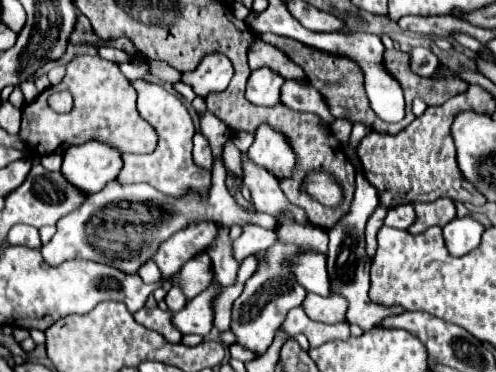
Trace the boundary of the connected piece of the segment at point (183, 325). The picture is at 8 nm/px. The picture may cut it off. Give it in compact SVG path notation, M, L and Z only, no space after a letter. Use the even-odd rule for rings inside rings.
M213 284L199 296L187 302L183 312L177 312L173 316L173 324L183 332L183 334L201 334L207 336L213 328L213 300L219 294L221 286Z

